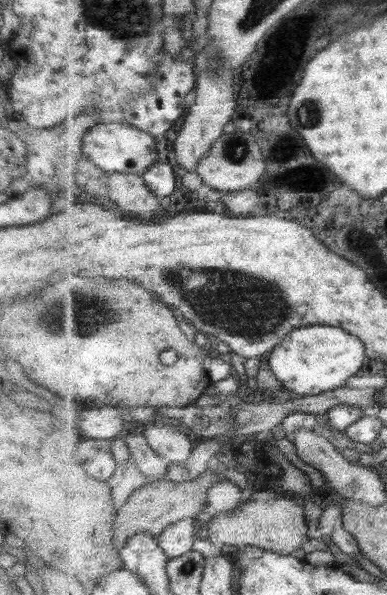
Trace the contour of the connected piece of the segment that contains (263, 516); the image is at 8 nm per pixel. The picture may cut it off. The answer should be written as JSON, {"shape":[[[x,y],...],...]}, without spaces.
{"shape":[[[278,489],[255,491],[231,514],[215,513],[209,521],[209,541],[215,545],[256,546],[268,551],[292,554],[308,541],[308,525],[302,503],[288,499],[288,494]]]}

